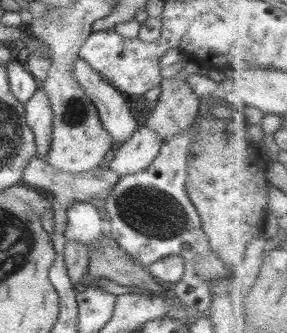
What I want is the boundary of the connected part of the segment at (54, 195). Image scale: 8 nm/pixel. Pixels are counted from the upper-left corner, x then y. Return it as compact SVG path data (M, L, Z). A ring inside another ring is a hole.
M35 156L31 158L28 166L25 166L23 175L21 176L21 183L29 187L35 187L47 194L48 200L53 206L53 220L54 220L54 234L51 238L53 243L53 250L57 254L65 253L69 247L69 240L64 236L65 228L67 227L67 208L73 201L89 201L92 202L94 198L107 200L111 195L112 187L122 177L113 170L102 165L94 170L88 172L81 172L72 174L69 172L62 172L50 166L45 159Z

